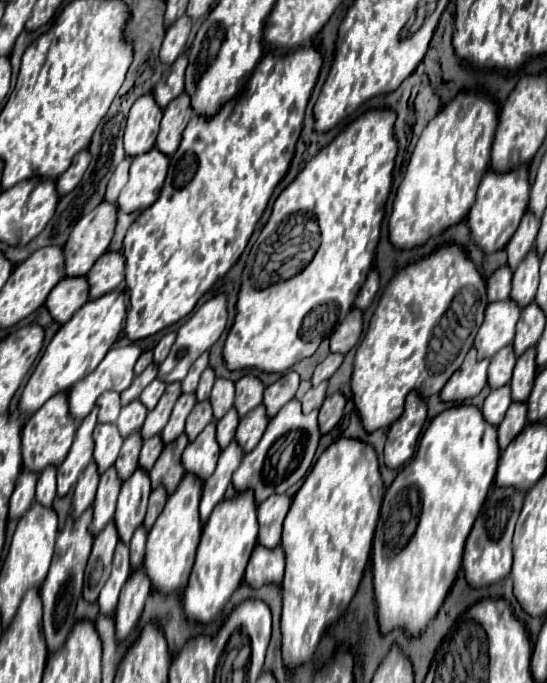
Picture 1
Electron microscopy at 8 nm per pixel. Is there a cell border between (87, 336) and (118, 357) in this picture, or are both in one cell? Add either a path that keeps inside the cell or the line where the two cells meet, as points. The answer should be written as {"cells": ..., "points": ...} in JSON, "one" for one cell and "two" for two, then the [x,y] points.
{"cells":"two","points":[[70,391],[86,375],[95,371],[96,367],[102,362],[102,359],[108,354],[108,351],[111,351],[111,348],[115,346]]}

